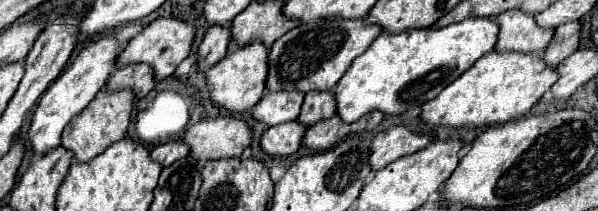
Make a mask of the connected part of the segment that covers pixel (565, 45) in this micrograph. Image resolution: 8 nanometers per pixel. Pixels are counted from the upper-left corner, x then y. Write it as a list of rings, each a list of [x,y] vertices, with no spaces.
[[[570,21],[556,27],[556,35],[548,45],[548,49],[544,51],[546,65],[556,67],[562,59],[566,59],[570,53],[574,53],[580,47],[580,29],[582,29],[580,21]]]

